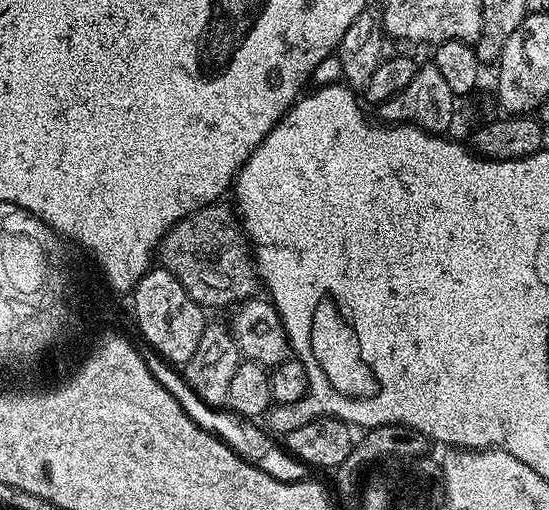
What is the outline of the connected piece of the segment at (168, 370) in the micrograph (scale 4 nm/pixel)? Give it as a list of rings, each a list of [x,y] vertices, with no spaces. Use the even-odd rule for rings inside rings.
[[[145,347],[142,355],[146,366],[150,370],[150,374],[154,378],[158,378],[161,386],[176,399],[178,406],[182,406],[182,410],[186,410],[188,417],[202,430],[206,430],[212,436],[216,436],[225,446],[234,449],[246,463],[253,464],[258,470],[270,474],[270,478],[278,478],[278,482],[289,484],[290,482],[309,479],[309,465],[302,463],[299,458],[293,456],[284,447],[283,443],[276,441],[275,444],[272,441],[275,439],[261,425],[261,429],[256,425],[259,423],[240,416],[227,407],[208,404],[202,398],[198,398],[198,394],[194,394],[194,390],[185,382],[183,371],[177,370],[173,365],[169,364],[153,348]]]

